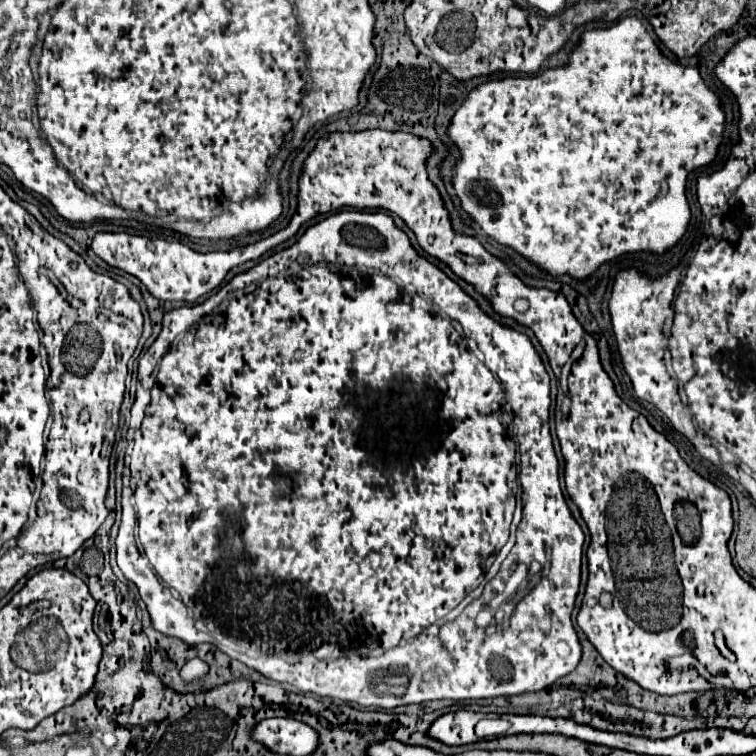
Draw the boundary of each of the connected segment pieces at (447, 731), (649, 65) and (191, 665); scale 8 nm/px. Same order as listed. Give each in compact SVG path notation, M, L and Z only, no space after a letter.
M474 711L446 713L430 725L428 737L438 739L446 745L474 743L478 739L476 733L474 733L474 727L476 727L478 721L480 721L480 713L474 713Z
M626 15L618 19L618 23L614 23L612 27L584 31L576 47L568 53L566 65L550 67L544 73L532 77L492 79L472 89L448 125L448 137L460 151L460 161L454 165L452 173L452 187L462 203L462 209L492 239L514 249L548 275L570 275L576 281L586 281L592 273L596 273L600 265L612 261L614 257L636 251L662 255L680 241L692 217L686 199L686 177L690 171L714 161L722 143L724 123L726 115L722 111L720 97L708 89L708 85L700 77L700 71L696 67L684 67L670 61L658 49L642 21L636 15Z
M192 659L192 661L188 661L188 663L182 667L182 677L184 677L186 681L192 681L192 679L196 679L196 677L206 675L206 671L208 671L208 665L206 665L204 661Z

